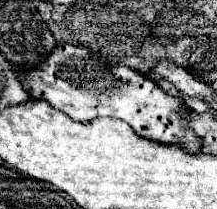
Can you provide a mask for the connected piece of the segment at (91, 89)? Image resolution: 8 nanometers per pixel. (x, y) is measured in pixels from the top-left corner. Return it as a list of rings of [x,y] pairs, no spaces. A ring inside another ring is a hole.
[[[57,42],[57,46],[53,48],[53,54],[49,54],[49,58],[45,58],[45,62],[41,62],[41,66],[37,66],[37,70],[29,70],[29,74],[25,74],[25,78],[21,78],[21,74],[17,74],[17,80],[21,82],[21,86],[25,88],[25,92],[29,96],[47,100],[53,108],[65,112],[69,118],[73,118],[77,122],[89,122],[99,116],[113,116],[113,118],[125,120],[139,136],[149,138],[153,142],[179,144],[187,152],[201,150],[201,140],[193,134],[193,130],[187,126],[187,120],[181,118],[181,114],[179,114],[179,110],[185,108],[183,100],[165,94],[155,82],[151,82],[147,76],[143,76],[141,72],[137,72],[133,68],[109,66],[99,60],[93,60],[91,54],[87,52],[87,48]]]

